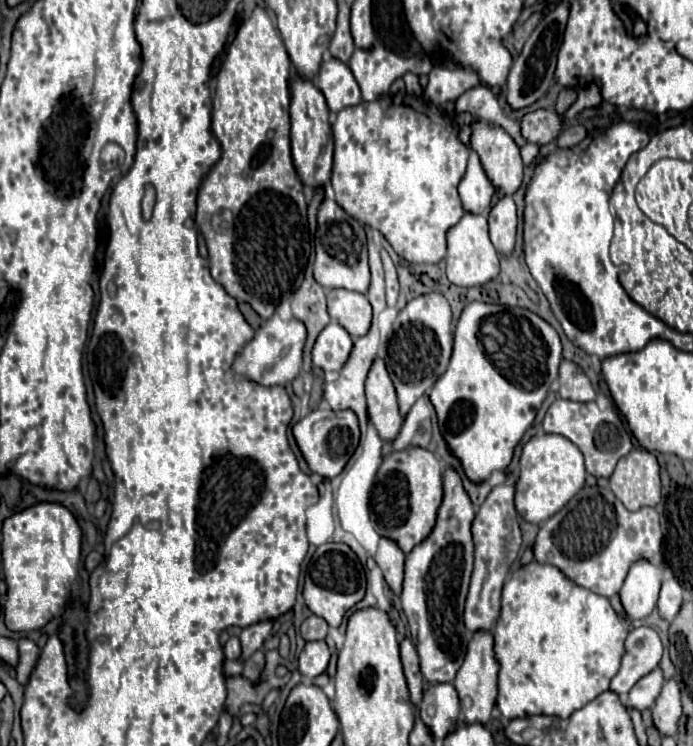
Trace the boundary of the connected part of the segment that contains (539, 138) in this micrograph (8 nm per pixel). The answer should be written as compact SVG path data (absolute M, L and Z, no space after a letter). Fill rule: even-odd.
M535 110L535 112L529 112L525 116L519 118L519 126L521 126L521 134L527 142L533 142L537 146L541 144L547 144L551 140L555 140L561 130L563 130L563 122L561 118L555 114L555 110ZM541 112L545 112L547 116L541 118Z

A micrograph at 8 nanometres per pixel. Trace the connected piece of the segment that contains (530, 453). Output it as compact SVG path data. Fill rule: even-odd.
M561 434L533 436L519 458L519 478L515 482L515 508L525 522L541 524L557 514L585 484L583 454Z

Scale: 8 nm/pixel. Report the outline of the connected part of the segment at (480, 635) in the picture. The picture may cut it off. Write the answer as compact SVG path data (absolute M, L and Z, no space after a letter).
M477 630L467 646L463 666L459 668L459 672L453 680L453 686L459 692L459 702L461 702L461 712L463 712L465 722L485 724L489 720L491 710L497 700L497 672L499 672L499 664L497 664L495 652L493 652L493 634L485 632L485 630Z

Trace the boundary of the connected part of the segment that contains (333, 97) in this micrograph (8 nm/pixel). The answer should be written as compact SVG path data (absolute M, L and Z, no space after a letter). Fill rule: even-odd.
M337 58L321 62L315 84L321 88L331 112L339 112L341 108L361 102L359 84L355 82L351 68Z

